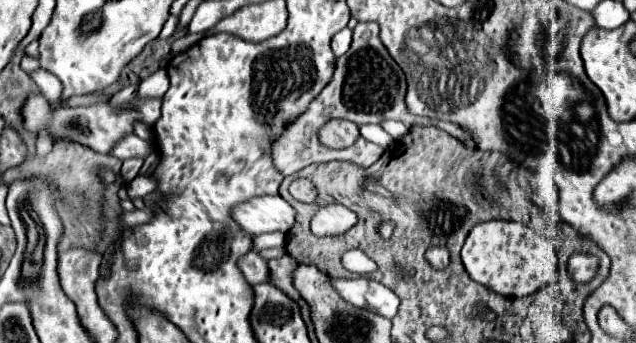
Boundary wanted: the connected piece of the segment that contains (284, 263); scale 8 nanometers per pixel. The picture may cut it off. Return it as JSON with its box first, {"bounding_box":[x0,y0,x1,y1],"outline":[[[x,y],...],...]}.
{"bounding_box":[269,255,309,319],"outline":[[[283,255],[283,257],[279,257],[279,259],[271,259],[269,261],[269,267],[271,267],[271,285],[275,285],[277,289],[281,289],[283,293],[287,293],[293,301],[301,301],[299,305],[301,305],[301,315],[305,317],[305,319],[309,319],[309,309],[307,309],[307,305],[303,303],[303,299],[299,299],[299,293],[295,291],[295,287],[291,285],[291,273],[293,273],[293,269],[297,267],[297,261],[291,257],[291,255]]]}

